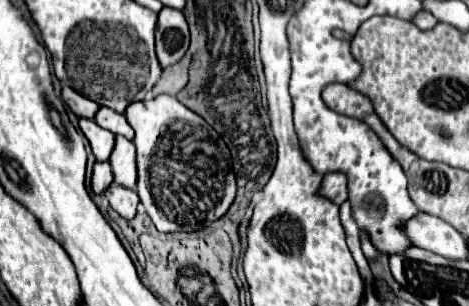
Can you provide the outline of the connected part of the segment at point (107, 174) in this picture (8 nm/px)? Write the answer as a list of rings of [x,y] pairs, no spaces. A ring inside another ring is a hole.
[[[96,162],[94,172],[92,172],[92,192],[102,194],[110,184],[112,184],[112,168],[108,162]]]

